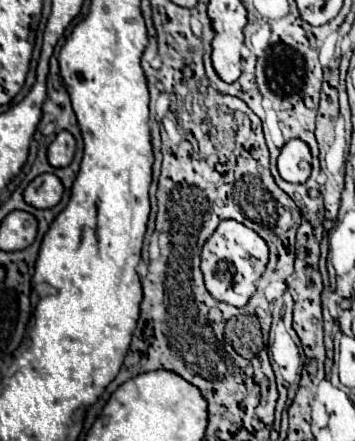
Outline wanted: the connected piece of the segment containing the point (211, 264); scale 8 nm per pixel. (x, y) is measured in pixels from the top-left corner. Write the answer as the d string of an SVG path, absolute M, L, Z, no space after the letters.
M225 219L219 223L215 233L207 239L201 253L201 271L209 293L233 307L243 307L255 293L255 283L263 275L269 259L267 243L249 227L239 221Z

